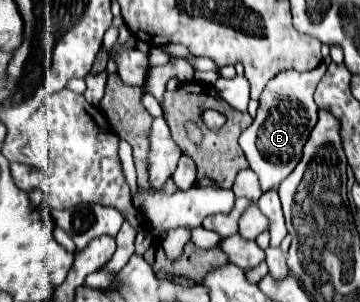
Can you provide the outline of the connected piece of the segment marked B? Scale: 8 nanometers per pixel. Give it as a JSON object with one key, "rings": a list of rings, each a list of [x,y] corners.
{"rings":[[[321,62],[315,70],[309,72],[281,72],[263,90],[257,116],[239,138],[249,166],[259,176],[261,188],[277,186],[281,180],[285,180],[287,174],[291,174],[295,164],[301,160],[301,150],[317,122],[317,104],[313,100],[313,92],[319,80],[323,78],[325,70],[327,64]]]}

